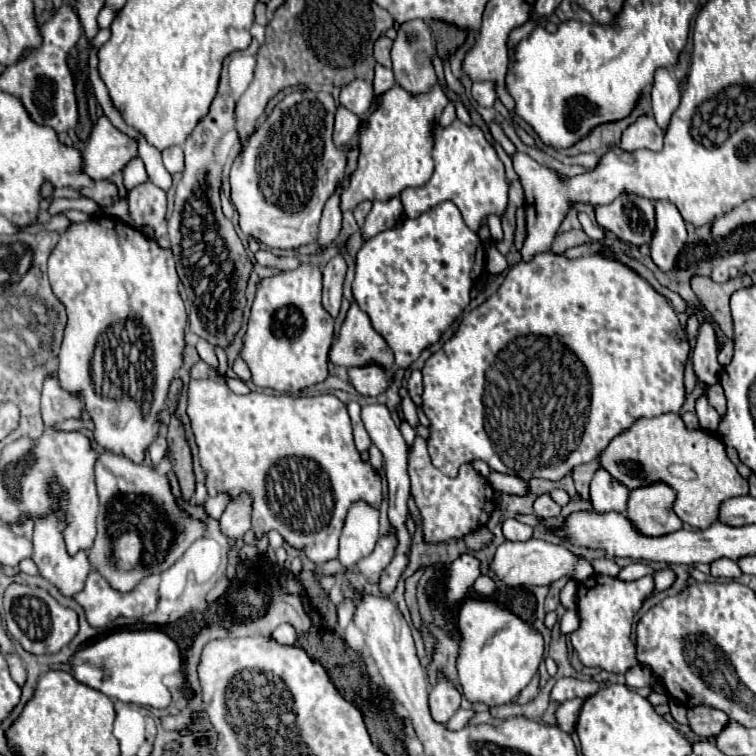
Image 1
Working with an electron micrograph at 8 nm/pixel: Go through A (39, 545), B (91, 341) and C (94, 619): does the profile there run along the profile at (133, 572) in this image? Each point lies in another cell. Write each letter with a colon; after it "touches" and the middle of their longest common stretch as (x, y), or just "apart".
A: touches (89, 561)
B: touches (124, 456)
C: touches (119, 590)

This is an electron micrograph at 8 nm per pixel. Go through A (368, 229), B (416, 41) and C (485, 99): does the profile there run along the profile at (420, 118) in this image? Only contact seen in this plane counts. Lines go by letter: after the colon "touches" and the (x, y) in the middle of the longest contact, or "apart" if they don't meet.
A: touches (385, 200)
B: touches (415, 94)
C: apart

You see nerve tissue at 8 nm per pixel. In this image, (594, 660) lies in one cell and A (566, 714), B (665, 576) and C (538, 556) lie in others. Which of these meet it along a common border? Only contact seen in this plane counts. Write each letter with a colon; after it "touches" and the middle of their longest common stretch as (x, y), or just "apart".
A: apart
B: touches (652, 589)
C: touches (586, 579)

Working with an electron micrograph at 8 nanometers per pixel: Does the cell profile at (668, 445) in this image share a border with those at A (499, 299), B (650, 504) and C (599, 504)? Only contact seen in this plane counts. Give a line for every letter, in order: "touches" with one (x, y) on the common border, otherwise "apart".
A: touches (632, 423)
B: touches (674, 496)
C: touches (614, 479)

